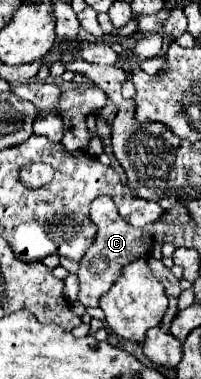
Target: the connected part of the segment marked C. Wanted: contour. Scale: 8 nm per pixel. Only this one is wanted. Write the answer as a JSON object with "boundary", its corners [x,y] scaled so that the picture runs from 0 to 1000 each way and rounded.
{"boundary":[[[527,515],[468,525],[448,536],[448,583],[478,599],[478,625],[458,636],[458,646],[428,657],[428,668],[398,683],[398,715],[388,715],[388,736],[398,736],[398,768],[388,768],[388,794],[418,810],[488,810],[488,794],[517,773],[537,773],[537,763],[577,747],[577,736],[607,726],[607,710],[627,699],[647,699],[677,683],[706,683],[716,673],[746,673],[746,657],[766,646],[766,594],[746,588],[726,599],[657,599],[647,588],[627,588],[587,557],[577,541],[557,536],[557,525],[537,525]]]}

